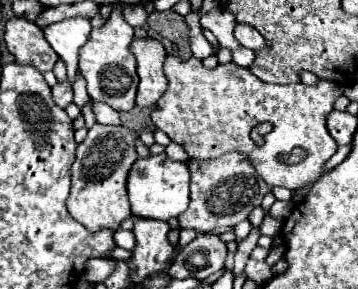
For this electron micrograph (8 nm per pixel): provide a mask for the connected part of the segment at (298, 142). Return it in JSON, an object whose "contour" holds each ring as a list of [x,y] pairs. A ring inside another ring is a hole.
{"contour":[[[178,54],[166,58],[164,72],[168,78],[168,90],[156,102],[150,118],[158,130],[166,132],[172,142],[186,150],[188,160],[212,160],[226,152],[240,152],[246,154],[270,188],[284,186],[296,190],[302,184],[314,182],[322,174],[324,162],[338,148],[326,130],[326,116],[334,110],[338,98],[336,84],[330,80],[320,78],[314,86],[302,82],[270,84],[258,80],[250,68],[234,62],[206,68],[200,58],[182,58]],[[260,122],[274,124],[264,148],[258,148],[250,138],[250,130]],[[294,146],[304,148],[308,156],[292,166],[280,162],[278,156],[290,152]]]}

